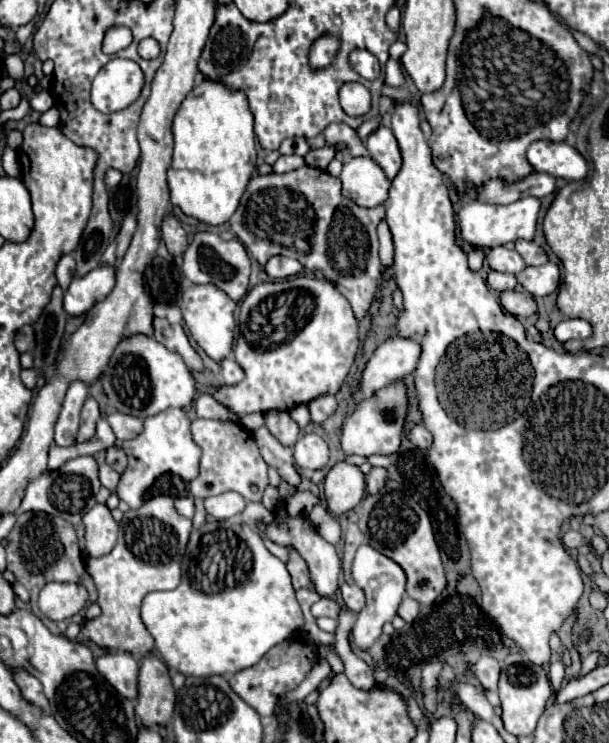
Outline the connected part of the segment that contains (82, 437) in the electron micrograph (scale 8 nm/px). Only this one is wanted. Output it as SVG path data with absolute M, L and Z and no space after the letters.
M88 398L84 402L84 408L82 408L82 414L80 414L80 430L78 430L78 436L76 436L76 442L88 442L94 432L96 432L96 422L100 418L100 408L98 408L98 402L94 398Z

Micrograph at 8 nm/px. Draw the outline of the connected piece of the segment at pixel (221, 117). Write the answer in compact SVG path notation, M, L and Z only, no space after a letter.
M200 80L174 118L174 156L168 168L170 200L202 224L226 224L256 168L254 118L244 94Z

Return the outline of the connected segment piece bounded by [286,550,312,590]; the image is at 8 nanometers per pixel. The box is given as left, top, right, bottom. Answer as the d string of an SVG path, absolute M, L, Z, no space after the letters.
M290 550L290 560L288 560L286 568L292 574L294 588L310 588L312 590L312 584L308 582L308 566L304 566L304 560L296 554L296 550Z

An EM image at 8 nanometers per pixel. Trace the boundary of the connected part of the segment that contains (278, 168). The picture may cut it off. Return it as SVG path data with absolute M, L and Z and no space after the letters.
M280 156L276 162L274 162L274 172L276 174L284 174L284 172L290 172L290 170L296 170L300 166L304 166L304 158L302 156Z

